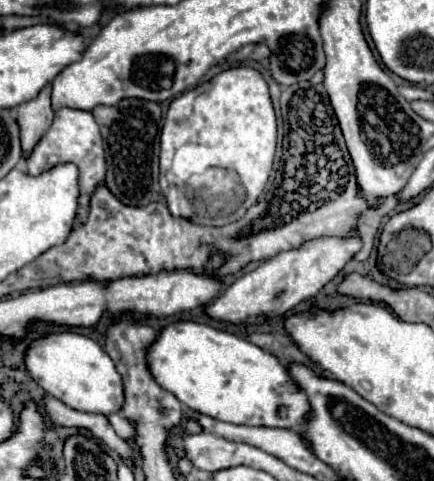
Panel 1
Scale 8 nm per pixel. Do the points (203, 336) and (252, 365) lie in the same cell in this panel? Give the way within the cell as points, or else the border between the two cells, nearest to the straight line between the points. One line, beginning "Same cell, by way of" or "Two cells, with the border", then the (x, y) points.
Same cell, by way of (205, 344), (246, 367)

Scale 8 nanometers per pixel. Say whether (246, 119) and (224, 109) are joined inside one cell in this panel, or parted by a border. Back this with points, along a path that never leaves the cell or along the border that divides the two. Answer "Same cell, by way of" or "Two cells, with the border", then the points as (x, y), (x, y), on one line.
Same cell, by way of (230, 119)

